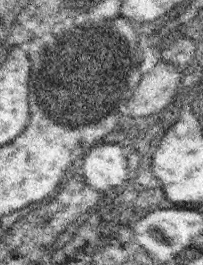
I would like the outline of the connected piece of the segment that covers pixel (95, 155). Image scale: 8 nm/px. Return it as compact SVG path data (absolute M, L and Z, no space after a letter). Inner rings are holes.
M104 144L92 148L81 158L77 167L96 190L110 190L130 176L130 159L118 144Z

